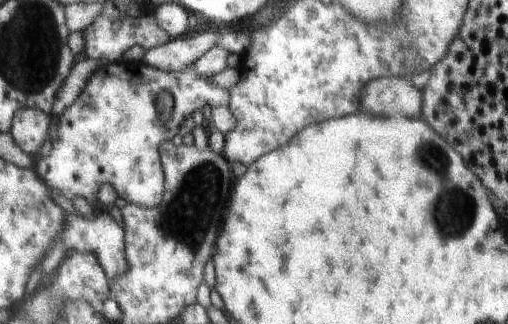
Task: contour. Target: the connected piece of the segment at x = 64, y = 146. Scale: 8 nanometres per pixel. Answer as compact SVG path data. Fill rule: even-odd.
M143 61L112 62L98 68L90 77L86 90L79 96L79 99L60 115L53 149L48 155L40 154L40 158L36 158L35 168L52 189L71 201L83 197L92 206L98 204L101 188L106 183L110 183L117 188L119 196L128 203L153 209L161 204L165 194L165 173L160 153L162 144L179 134L181 124L196 110L202 110L204 106L213 109L228 105L229 92L213 81L211 82L210 77L201 77L194 69L194 65L187 66L180 72L166 72L160 69L148 70L148 66ZM172 82L180 82L180 94L176 88L172 88ZM164 90L173 104L173 112L168 116L170 122L166 124L162 124L156 114L156 107L158 107L156 96Z

